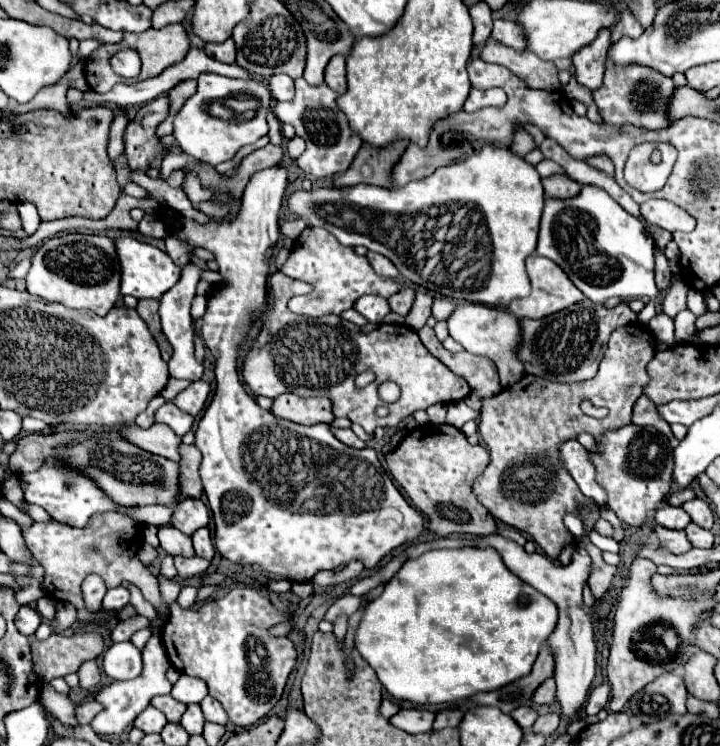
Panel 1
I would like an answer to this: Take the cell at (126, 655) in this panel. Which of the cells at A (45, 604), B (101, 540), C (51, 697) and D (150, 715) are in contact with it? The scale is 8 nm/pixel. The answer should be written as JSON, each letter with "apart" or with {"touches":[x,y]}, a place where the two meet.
{"A":"apart","B":"apart","C":"apart","D":"apart"}

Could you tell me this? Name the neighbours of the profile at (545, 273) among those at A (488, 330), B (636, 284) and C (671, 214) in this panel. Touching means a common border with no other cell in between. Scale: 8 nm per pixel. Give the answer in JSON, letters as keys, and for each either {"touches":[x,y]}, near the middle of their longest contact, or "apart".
{"A":{"touches":[513,314]},"B":{"touches":[563,271]},"C":"apart"}

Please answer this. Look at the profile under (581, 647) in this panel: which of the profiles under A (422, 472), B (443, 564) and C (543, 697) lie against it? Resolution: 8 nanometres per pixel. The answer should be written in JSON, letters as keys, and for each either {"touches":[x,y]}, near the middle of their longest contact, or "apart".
{"A":{"touches":[485,535]},"B":{"touches":[525,582]},"C":{"touches":[555,688]}}

